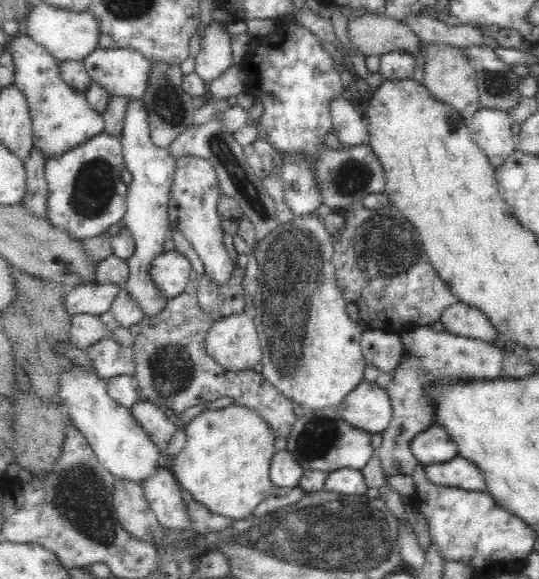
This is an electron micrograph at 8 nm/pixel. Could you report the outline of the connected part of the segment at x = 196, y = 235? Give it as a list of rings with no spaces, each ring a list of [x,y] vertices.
[[[188,156],[175,160],[174,176],[168,204],[168,223],[176,227],[191,244],[203,264],[205,274],[217,284],[225,283],[233,271],[234,262],[223,242],[224,231],[217,206],[224,194],[217,180],[216,170],[207,159]]]

